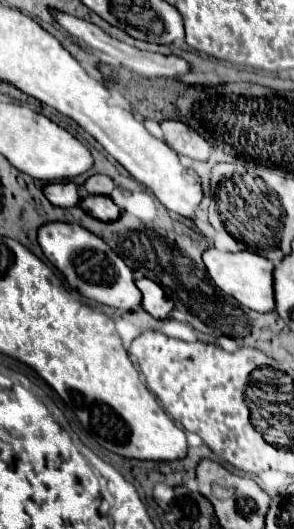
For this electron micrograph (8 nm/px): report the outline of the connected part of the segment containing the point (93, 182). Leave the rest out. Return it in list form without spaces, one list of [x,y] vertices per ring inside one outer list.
[[[94,173],[86,179],[84,183],[86,191],[92,193],[92,195],[110,195],[112,189],[114,189],[114,181],[108,177],[108,175],[100,175],[100,173]]]

